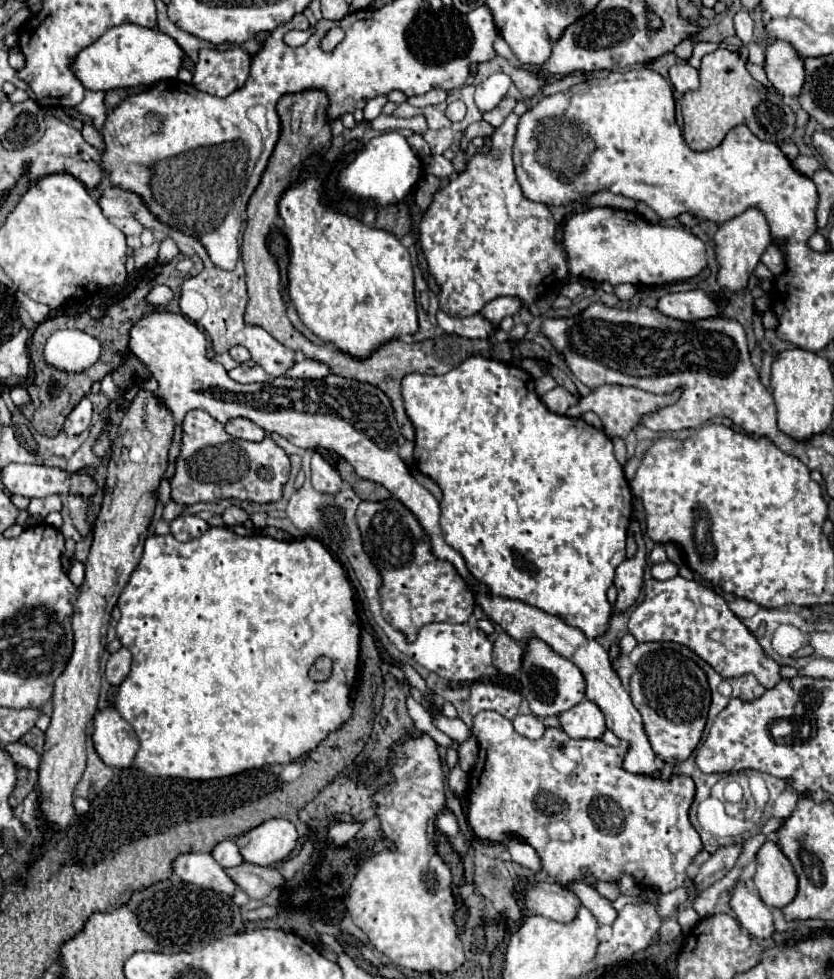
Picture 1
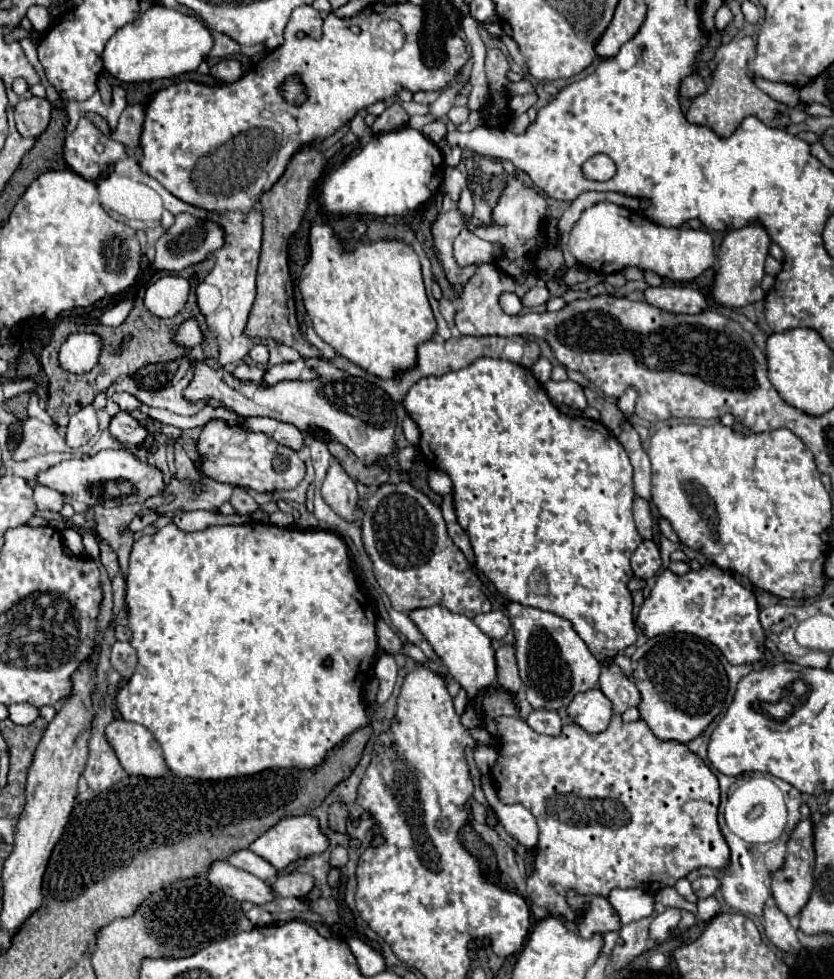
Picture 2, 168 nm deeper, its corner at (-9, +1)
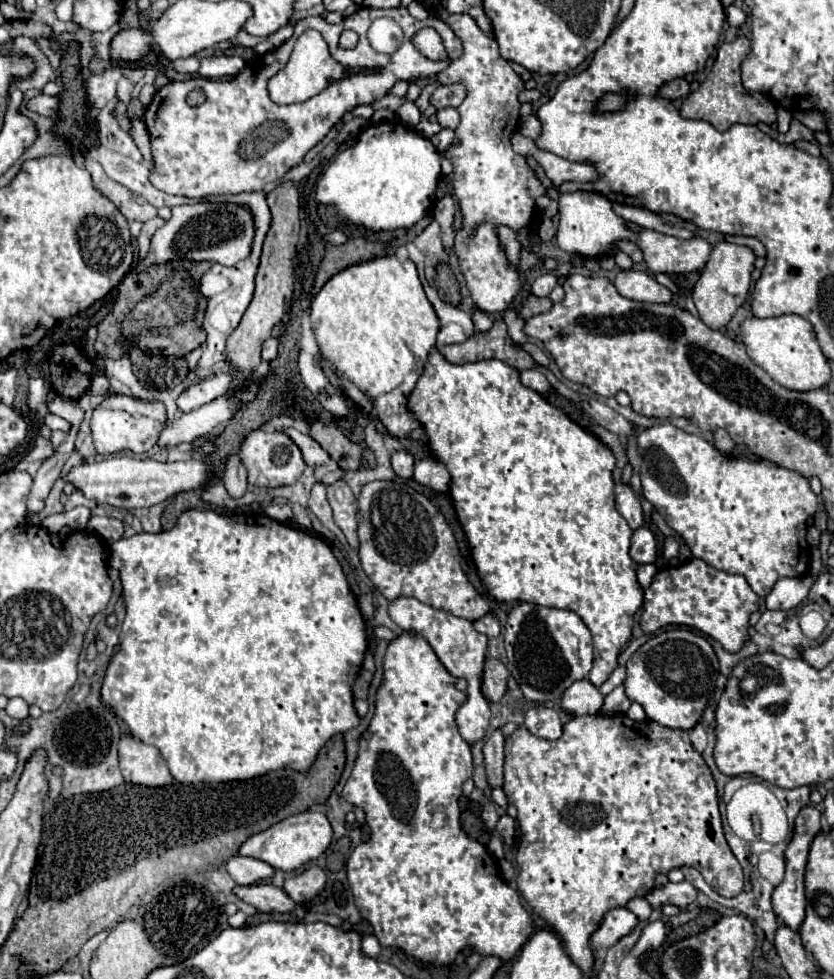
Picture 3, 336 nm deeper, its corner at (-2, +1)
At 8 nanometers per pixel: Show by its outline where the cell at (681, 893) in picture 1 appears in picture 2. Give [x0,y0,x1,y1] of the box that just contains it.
[650,908,682,940]

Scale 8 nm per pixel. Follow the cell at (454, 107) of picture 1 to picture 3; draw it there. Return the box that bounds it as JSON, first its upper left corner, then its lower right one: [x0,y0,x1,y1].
[437,108,459,128]

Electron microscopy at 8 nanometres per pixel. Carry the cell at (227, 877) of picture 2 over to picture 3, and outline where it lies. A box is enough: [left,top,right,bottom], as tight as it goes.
[235,884,295,912]

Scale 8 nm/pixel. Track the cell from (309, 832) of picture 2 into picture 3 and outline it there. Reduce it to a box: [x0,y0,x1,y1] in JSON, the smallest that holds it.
[239,812,333,872]

